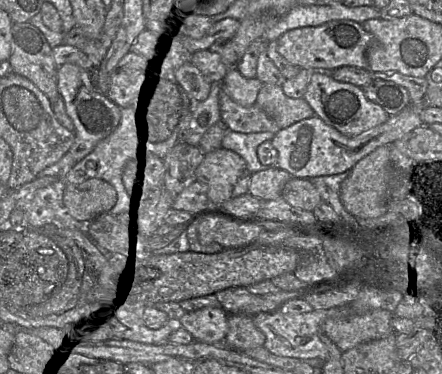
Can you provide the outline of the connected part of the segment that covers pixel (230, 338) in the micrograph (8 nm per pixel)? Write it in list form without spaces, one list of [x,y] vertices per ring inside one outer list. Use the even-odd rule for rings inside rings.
[[[228,315],[228,332],[224,345],[238,351],[264,346],[265,335],[255,326],[253,318]]]

